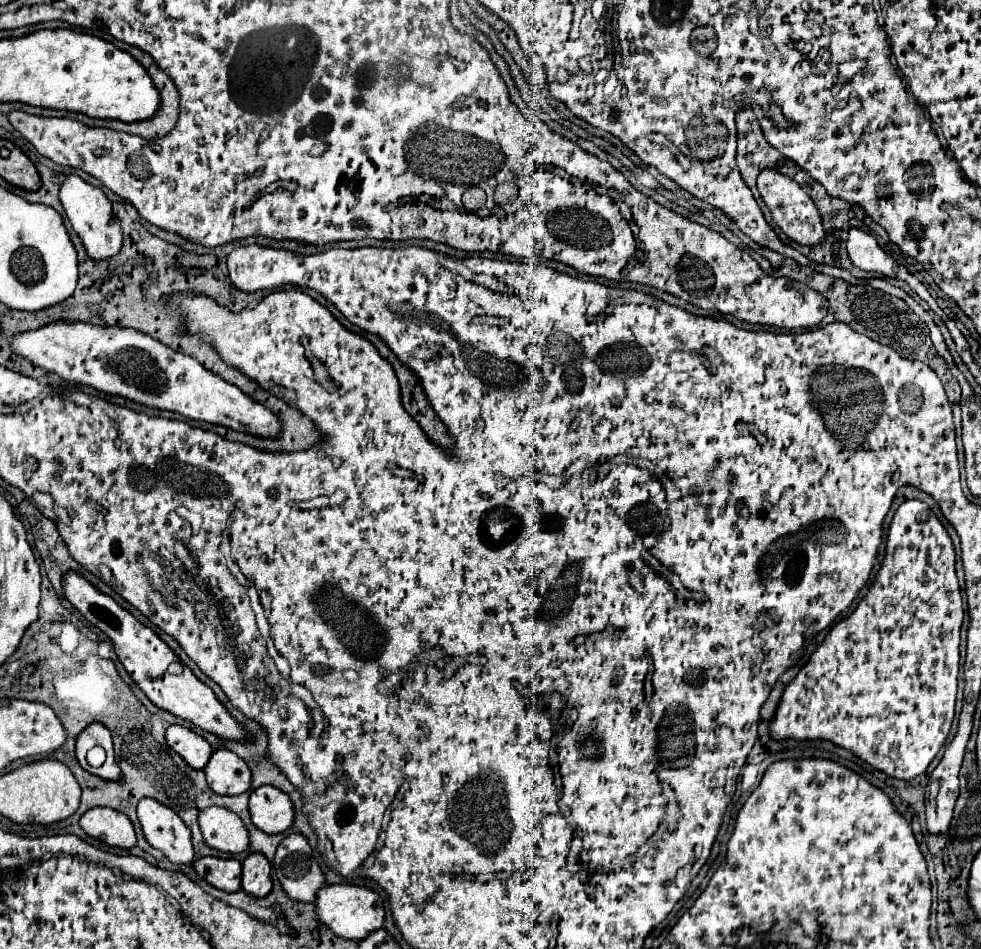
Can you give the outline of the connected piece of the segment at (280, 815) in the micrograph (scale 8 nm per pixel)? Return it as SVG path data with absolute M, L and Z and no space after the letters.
M264 785L250 793L248 811L252 823L264 833L282 833L292 825L292 803L286 793L276 787Z

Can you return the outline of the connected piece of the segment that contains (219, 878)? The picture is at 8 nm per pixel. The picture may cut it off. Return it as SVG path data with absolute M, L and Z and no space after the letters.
M202 857L202 859L194 861L194 871L216 889L222 889L222 891L238 891L240 889L242 865L236 859Z

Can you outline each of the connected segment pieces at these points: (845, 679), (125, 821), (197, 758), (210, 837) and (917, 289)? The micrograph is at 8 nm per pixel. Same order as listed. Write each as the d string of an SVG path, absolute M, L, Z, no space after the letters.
M906 501L900 505L896 511L892 523L890 523L890 533L886 541L886 555L884 563L876 575L876 581L872 583L868 595L858 603L856 611L842 619L838 625L830 629L822 645L812 653L810 661L802 667L802 671L786 685L782 701L776 709L774 721L772 721L772 735L776 739L828 739L836 743L838 747L844 747L852 751L856 757L862 761L870 763L874 769L896 777L896 779L914 779L922 775L936 753L942 749L946 743L946 737L950 733L950 725L954 719L954 703L956 703L956 677L958 677L958 645L960 645L960 627L962 627L962 617L964 617L964 607L962 607L962 595L960 595L960 585L956 579L956 569L954 569L956 553L950 535L946 533L944 525L938 521L938 517L930 511L930 507L922 501Z
M94 807L80 819L80 827L94 839L104 841L110 847L130 849L136 845L136 833L130 819L108 807Z
M170 725L166 727L164 739L168 747L172 747L172 751L176 751L192 769L204 769L204 765L210 759L212 753L210 743L188 727Z
M206 807L198 815L204 843L224 853L240 853L248 847L248 831L240 817L224 807Z
M909 274L905 281L919 297L928 303L931 310L933 310L938 316L940 316L943 320L949 318L938 306L936 300L930 295L926 286L922 284L913 274Z

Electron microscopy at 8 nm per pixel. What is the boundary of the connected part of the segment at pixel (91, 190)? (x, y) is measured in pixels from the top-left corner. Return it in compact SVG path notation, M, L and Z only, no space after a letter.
M68 175L64 179L64 183L60 185L58 199L66 211L66 217L72 225L72 229L82 239L88 257L106 259L106 257L116 255L116 251L120 251L120 245L122 245L120 221L112 213L112 203L108 201L108 197L98 187L92 187L90 183L82 181L78 175Z

